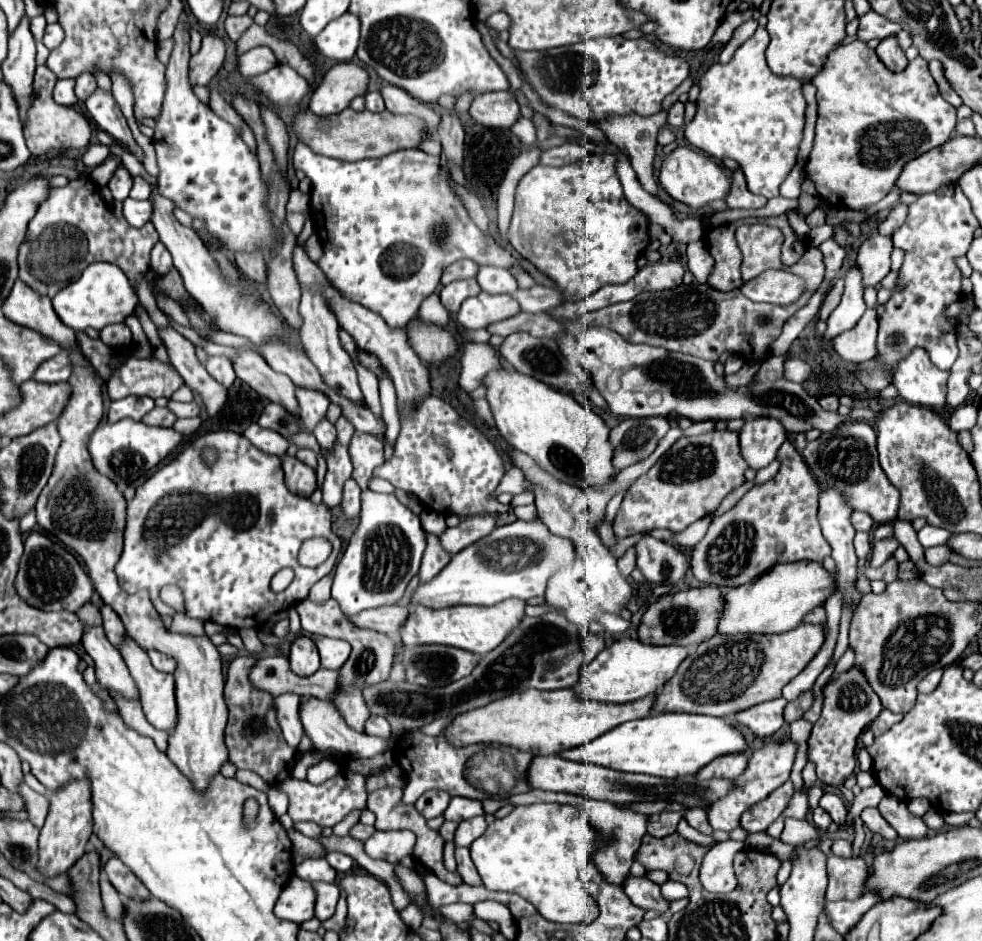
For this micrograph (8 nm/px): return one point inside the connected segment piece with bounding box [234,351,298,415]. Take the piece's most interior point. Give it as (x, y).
(250, 367)

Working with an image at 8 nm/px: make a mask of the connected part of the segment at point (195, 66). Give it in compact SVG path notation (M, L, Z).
M206 35L202 47L190 59L190 85L208 85L210 79L218 73L224 63L226 47L224 41L216 35Z

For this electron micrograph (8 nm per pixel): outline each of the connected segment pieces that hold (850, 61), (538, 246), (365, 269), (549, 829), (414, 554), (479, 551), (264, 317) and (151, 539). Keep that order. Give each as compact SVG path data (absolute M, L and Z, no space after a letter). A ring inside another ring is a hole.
M852 41L836 47L826 59L826 67L812 79L818 101L814 149L806 163L808 177L816 183L818 195L824 201L862 209L878 203L894 187L902 167L918 155L946 143L956 127L956 107L940 97L938 85L928 71L928 61L916 57L908 61L906 69L892 73L864 41Z
M614 155L594 157L592 161L582 163L582 169L580 163L564 167L536 165L518 183L508 241L524 259L556 281L566 301L582 301L606 283L626 283L636 275L636 259L648 245L648 217L624 199L622 185L614 169Z
M298 143L292 163L294 169L302 169L312 181L310 219L314 221L314 231L324 249L318 267L346 299L378 313L390 327L406 327L406 323L418 313L420 303L436 291L442 271L458 259L472 259L478 265L494 265L502 269L520 267L518 259L504 247L502 251L488 249L492 239L474 225L462 201L450 189L440 173L438 157L420 149L400 149L378 159L348 163L314 155L306 145Z
M532 803L514 807L510 815L490 821L486 833L470 845L470 851L484 887L522 895L550 921L590 923L598 917L598 905L582 887L578 874L581 861L586 864L596 848L608 845L610 841L588 823L580 807Z
M364 489L360 523L334 569L332 597L346 615L398 603L406 591L408 581L420 569L424 549L426 539L420 517L404 507L394 495Z
M514 521L494 529L490 535L482 537L482 541L476 541L474 545L456 553L436 575L436 579L430 579L430 583L420 583L414 589L410 603L442 609L452 605L496 605L510 597L542 597L550 575L558 567L572 561L574 545L570 545L568 539L552 535L540 521Z
M156 187L152 189L152 197L150 199L152 199L152 207L154 207L152 223L154 223L154 227L156 227L158 235L160 235L160 241L170 251L170 255L174 259L174 267L178 267L188 293L194 299L198 299L206 311L216 315L216 325L222 331L230 331L230 333L248 337L258 347L260 347L260 343L264 343L264 341L268 341L272 337L282 335L282 329L284 329L282 319L276 317L266 303L256 305L254 301L244 299L236 287L228 285L222 279L220 269L218 269L216 261L210 257L210 253L208 253L206 245L202 243L202 239L198 239L198 235L190 227L184 227L184 225L180 225L174 219L174 209L176 209L174 203L170 199L158 195Z
M214 431L198 437L174 461L158 469L136 489L136 497L128 503L126 511L124 551L116 565L116 575L128 593L146 589L152 605L162 617L172 617L176 611L162 603L158 593L164 585L178 585L184 595L188 617L242 629L262 627L276 611L290 609L298 605L298 601L306 599L310 587L334 569L338 553L340 539L332 533L330 509L324 503L314 505L310 499L298 497L286 489L280 457L258 451L244 435L234 431ZM198 447L216 447L218 459L214 463L204 463L198 457ZM312 537L324 537L332 543L330 557L316 569L302 567L298 563L300 545ZM284 567L294 569L294 581L278 599L278 595L270 589L270 579Z

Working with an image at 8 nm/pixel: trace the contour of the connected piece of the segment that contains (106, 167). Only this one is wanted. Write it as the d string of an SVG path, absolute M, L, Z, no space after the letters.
M108 157L104 163L100 163L98 167L94 167L90 171L90 179L96 181L100 187L104 187L110 181L110 175L116 171L116 165L118 165L118 161L112 159L112 157Z

